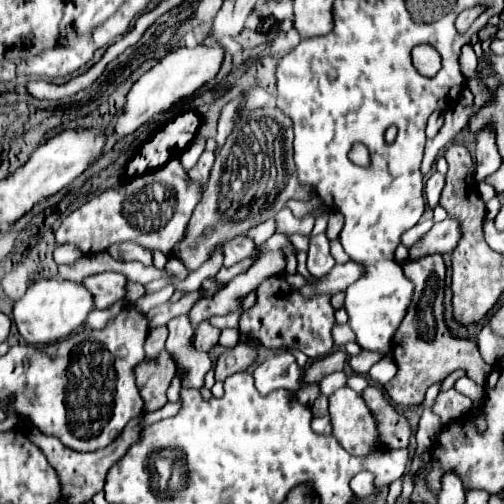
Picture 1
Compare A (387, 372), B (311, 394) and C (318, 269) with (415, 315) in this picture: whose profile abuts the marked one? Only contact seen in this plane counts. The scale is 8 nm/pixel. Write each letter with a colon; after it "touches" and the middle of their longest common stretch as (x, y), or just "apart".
A: touches (396, 372)
B: apart
C: apart

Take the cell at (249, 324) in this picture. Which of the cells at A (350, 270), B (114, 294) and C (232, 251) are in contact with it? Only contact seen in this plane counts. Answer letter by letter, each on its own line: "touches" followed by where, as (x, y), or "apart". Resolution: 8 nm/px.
A: touches (314, 294)
B: apart
C: apart

